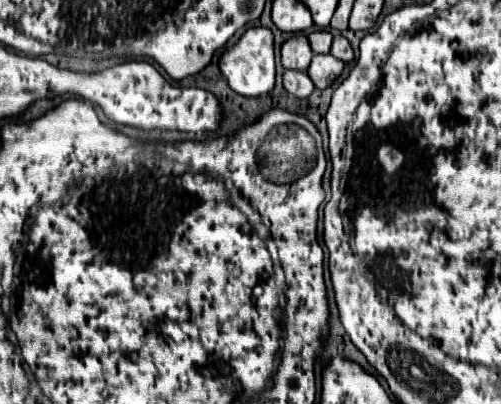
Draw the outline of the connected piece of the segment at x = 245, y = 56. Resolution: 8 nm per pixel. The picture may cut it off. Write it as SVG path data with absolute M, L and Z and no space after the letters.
M249 27L247 35L237 45L225 49L219 59L219 69L227 79L229 87L243 97L259 97L275 85L275 55L273 55L273 33L267 27Z

